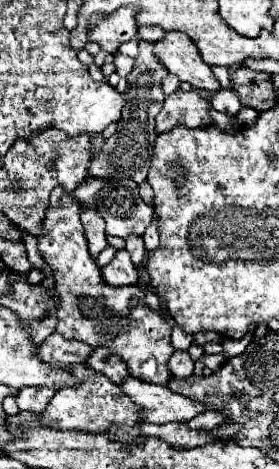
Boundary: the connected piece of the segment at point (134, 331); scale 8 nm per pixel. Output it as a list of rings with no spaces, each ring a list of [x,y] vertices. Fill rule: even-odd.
[[[66,196],[62,206],[50,206],[42,230],[40,250],[54,272],[54,288],[62,300],[56,310],[56,332],[66,340],[80,340],[94,348],[106,346],[124,358],[134,378],[166,386],[172,378],[168,360],[174,354],[174,348],[170,346],[170,326],[162,312],[152,310],[146,304],[146,294],[140,286],[114,288],[104,284],[100,266],[88,254],[84,226],[80,224],[80,206],[70,196]],[[86,262],[92,262],[94,266],[84,266]]]

